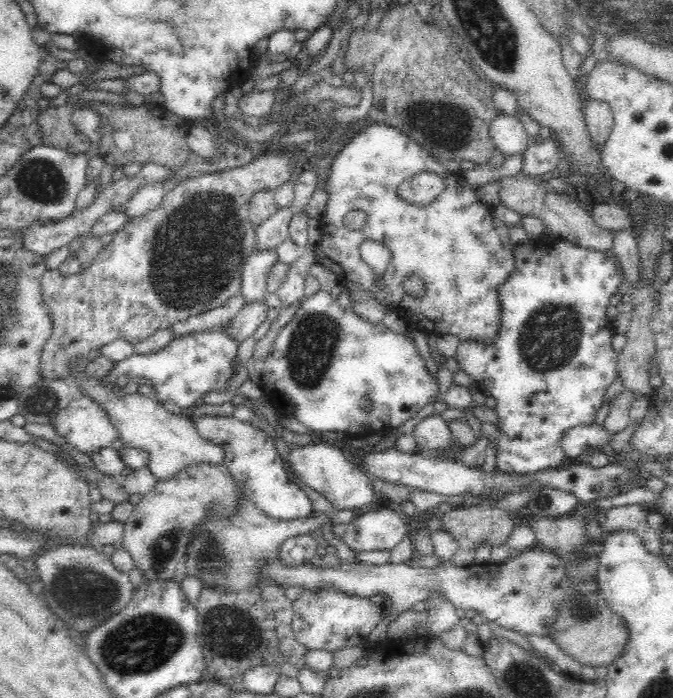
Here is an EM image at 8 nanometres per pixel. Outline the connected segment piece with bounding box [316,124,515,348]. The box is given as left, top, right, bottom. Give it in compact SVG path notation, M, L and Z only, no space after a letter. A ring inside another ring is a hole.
M372 124L365 129L361 129L360 132L356 133L355 136L350 138L349 142L345 144L344 148L340 150L333 159L332 164L330 164L330 172L328 174L328 178L326 178L326 184L324 184L324 191L327 193L327 204L326 208L324 208L324 212L322 212L319 220L319 230L318 234L321 235L320 240L317 242L316 248L317 253L319 255L319 263L322 264L325 268L332 270L336 276L338 276L338 280L342 283L344 288L349 289L351 286L358 287L358 289L364 289L366 293L368 293L368 297L372 297L376 299L376 303L384 309L384 312L387 310L410 310L412 312L412 320L414 320L414 316L422 316L422 320L420 325L422 330L426 330L428 332L433 332L436 334L452 334L458 336L461 341L470 341L473 346L486 348L490 343L494 342L496 335L499 331L499 326L501 325L501 306L498 298L498 287L503 282L506 282L512 272L514 272L515 268L515 259L513 258L511 250L509 248L505 248L502 243L500 243L500 237L495 229L494 218L492 213L492 207L483 202L479 202L477 199L477 190L471 188L466 188L466 194L464 194L464 184L460 184L460 180L454 176L455 172L449 171L449 169L443 164L440 160L431 156L428 152L425 152L418 144L415 144L408 136L404 136L402 132L398 132L396 128L390 128L390 126L384 126L384 124ZM420 172L434 172L438 174L438 176L444 178L447 181L446 190L438 196L438 200L434 200L427 207L416 207L412 205L408 205L406 202L403 202L397 195L396 190L398 186L402 184L406 178L410 178L410 176L414 176L414 174L419 174ZM351 210L362 210L362 212L366 213L366 225L361 230L349 230L344 227L343 218L350 212ZM365 240L374 240L374 242L382 242L384 246L390 249L391 260L390 266L388 266L388 270L384 273L382 278L382 282L384 282L384 286L378 288L376 286L376 272L372 271L372 268L366 264L366 262L362 261L362 255L360 255L360 246L362 246L362 242ZM408 274L415 274L420 277L420 280L423 282L425 287L425 296L420 296L420 298L410 298L408 294L406 294L405 289L403 288L404 280Z

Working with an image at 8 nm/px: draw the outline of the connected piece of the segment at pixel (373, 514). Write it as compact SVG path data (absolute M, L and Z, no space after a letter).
M396 507L363 513L349 523L332 525L333 533L357 552L393 550L409 532L410 522Z

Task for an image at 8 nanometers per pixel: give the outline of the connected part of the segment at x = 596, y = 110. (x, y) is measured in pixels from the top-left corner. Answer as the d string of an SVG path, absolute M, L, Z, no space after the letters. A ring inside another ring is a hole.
M589 99L583 107L583 112L592 140L598 143L596 147L602 149L613 130L613 113L608 103Z

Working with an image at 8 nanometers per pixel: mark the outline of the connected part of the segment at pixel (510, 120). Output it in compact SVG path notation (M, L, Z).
M498 115L490 124L490 139L505 159L523 156L532 138L529 138L517 116Z

